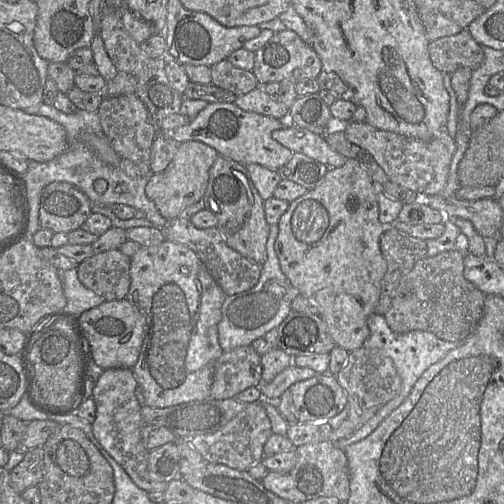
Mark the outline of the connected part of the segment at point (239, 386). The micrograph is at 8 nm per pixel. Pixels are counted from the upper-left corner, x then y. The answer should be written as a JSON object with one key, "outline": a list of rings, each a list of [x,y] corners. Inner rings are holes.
{"outline":[[[252,346],[224,352],[216,364],[211,397],[218,400],[236,398],[244,390],[257,387],[262,378],[261,359]]]}

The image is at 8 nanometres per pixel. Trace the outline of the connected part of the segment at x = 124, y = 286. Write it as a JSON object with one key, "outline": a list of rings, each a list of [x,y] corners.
{"outline":[[[113,249],[82,261],[76,270],[81,283],[107,301],[125,299],[131,285],[131,257]]]}

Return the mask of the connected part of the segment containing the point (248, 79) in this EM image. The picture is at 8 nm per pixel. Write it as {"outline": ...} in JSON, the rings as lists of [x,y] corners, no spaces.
{"outline":[[[224,59],[211,68],[212,84],[235,94],[244,95],[259,87],[255,74],[252,71],[238,68]]]}

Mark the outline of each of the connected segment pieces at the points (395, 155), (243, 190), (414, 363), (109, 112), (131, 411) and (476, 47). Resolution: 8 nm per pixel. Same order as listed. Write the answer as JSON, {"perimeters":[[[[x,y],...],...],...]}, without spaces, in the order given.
{"perimeters":[[[[349,121],[343,124],[345,137],[367,151],[381,166],[389,181],[428,198],[441,195],[448,182],[450,165],[456,144],[447,131],[441,131],[431,140],[409,138],[394,132],[379,130],[367,122]]],[[[219,155],[209,170],[206,193],[203,197],[205,209],[215,214],[217,229],[226,244],[245,258],[263,265],[267,260],[266,245],[270,234],[264,212],[264,200],[251,182],[244,165]]],[[[377,313],[370,316],[367,324],[370,334],[364,342],[364,346],[378,349],[378,351],[392,359],[401,377],[402,387],[400,393],[395,398],[387,402],[383,407],[381,407],[375,413],[375,415],[360,429],[358,429],[352,435],[334,442],[336,447],[339,445],[346,445],[352,441],[355,441],[356,439],[358,442],[359,440],[369,436],[380,425],[380,423],[406,399],[422,373],[428,367],[443,359],[448,354],[448,352],[457,348],[461,344],[461,342],[450,342],[442,340],[433,333],[422,330],[415,330],[407,333],[396,333],[389,327],[385,318]]],[[[134,93],[116,97],[104,97],[97,114],[102,131],[115,152],[122,159],[128,159],[133,162],[143,174],[147,174],[149,177],[152,174],[150,169],[151,146],[158,131],[154,121],[150,119],[146,106]]],[[[104,369],[96,381],[91,398],[96,405],[96,418],[92,423],[95,439],[126,471],[131,480],[142,490],[165,492],[168,483],[152,478],[149,469],[149,451],[142,443],[142,430],[147,425],[135,390],[138,383],[131,369]]],[[[467,29],[428,44],[430,59],[439,71],[452,74],[462,67],[477,68],[483,60],[483,48]]]]}

